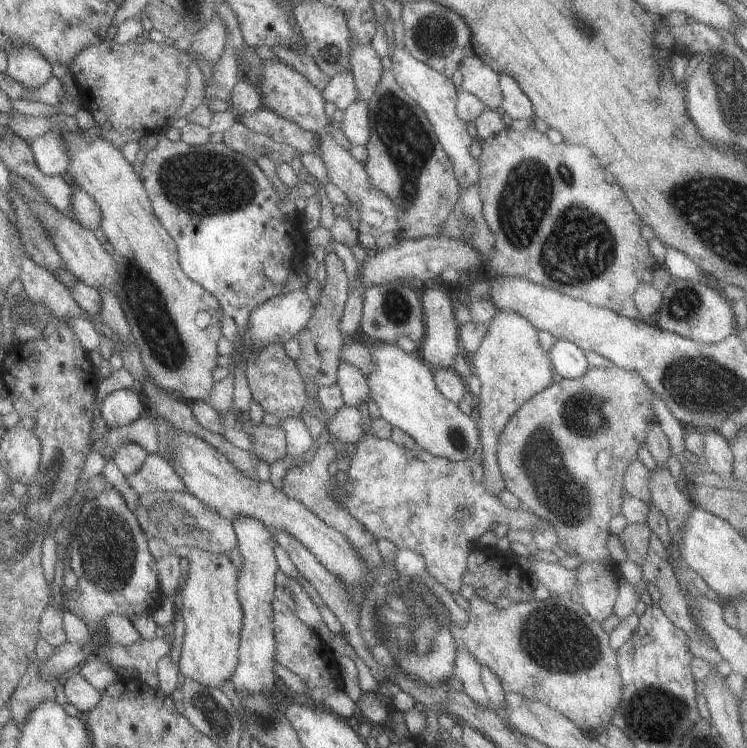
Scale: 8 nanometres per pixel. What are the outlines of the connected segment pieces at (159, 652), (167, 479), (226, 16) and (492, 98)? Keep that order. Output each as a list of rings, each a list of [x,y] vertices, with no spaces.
[[[153,638],[153,640],[139,640],[131,644],[129,648],[103,644],[97,650],[97,656],[101,660],[107,660],[115,670],[129,668],[137,672],[137,678],[141,682],[155,688],[157,686],[155,662],[163,656],[169,656],[169,650],[171,650],[171,644],[165,642],[165,638]]]
[[[149,454],[141,468],[125,478],[135,494],[147,492],[185,492],[185,484],[173,466],[159,454]]]
[[[221,2],[217,6],[217,12],[227,26],[227,38],[225,38],[225,48],[223,48],[219,60],[211,66],[209,78],[205,80],[207,84],[205,84],[203,98],[201,98],[203,106],[207,106],[207,104],[211,106],[211,100],[227,102],[233,86],[239,82],[239,78],[243,78],[241,70],[237,68],[239,66],[237,52],[241,50],[241,46],[245,46],[243,34],[239,28],[239,18],[233,14],[233,10],[225,2]]]
[[[469,54],[461,60],[459,72],[463,76],[461,80],[461,92],[469,92],[477,96],[481,104],[485,104],[485,110],[495,110],[503,102],[503,94],[499,90],[499,74],[493,72],[479,56]]]

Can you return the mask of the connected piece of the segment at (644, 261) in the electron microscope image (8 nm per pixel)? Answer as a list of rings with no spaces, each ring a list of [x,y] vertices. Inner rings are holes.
[[[507,126],[503,132],[499,132],[499,136],[479,140],[479,144],[481,154],[475,158],[479,164],[479,198],[483,204],[483,218],[487,220],[495,240],[493,254],[485,262],[485,270],[495,278],[521,278],[565,296],[581,298],[589,304],[595,304],[597,308],[613,310],[619,316],[637,320],[639,312],[633,302],[633,292],[639,286],[651,284],[651,274],[659,268],[659,264],[651,256],[647,240],[643,240],[639,234],[643,224],[631,202],[625,198],[625,192],[621,186],[607,184],[603,180],[603,168],[597,156],[585,146],[565,142],[551,144],[547,134],[537,132],[533,126],[521,132]]]

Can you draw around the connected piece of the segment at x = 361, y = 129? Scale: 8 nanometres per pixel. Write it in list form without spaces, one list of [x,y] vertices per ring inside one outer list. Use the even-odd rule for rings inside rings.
[[[355,100],[343,110],[341,116],[341,132],[353,146],[365,146],[369,140],[369,118],[367,118],[367,102]]]

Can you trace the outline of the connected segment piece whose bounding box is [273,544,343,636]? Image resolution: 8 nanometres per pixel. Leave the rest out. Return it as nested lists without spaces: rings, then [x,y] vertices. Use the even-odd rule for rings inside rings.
[[[275,544],[275,548],[273,548],[273,554],[275,554],[275,560],[277,560],[277,568],[279,568],[279,572],[283,572],[285,576],[289,576],[289,578],[293,578],[293,580],[297,580],[301,586],[303,586],[303,590],[309,594],[309,598],[319,606],[319,612],[321,612],[321,618],[323,618],[323,624],[327,626],[327,630],[333,634],[333,636],[337,636],[337,634],[343,634],[343,626],[341,626],[341,622],[335,618],[335,614],[323,604],[323,600],[319,598],[319,594],[315,592],[315,588],[295,570],[295,566],[293,566],[293,562],[289,560],[289,556],[287,556],[287,552],[281,548],[281,546],[277,546]]]

